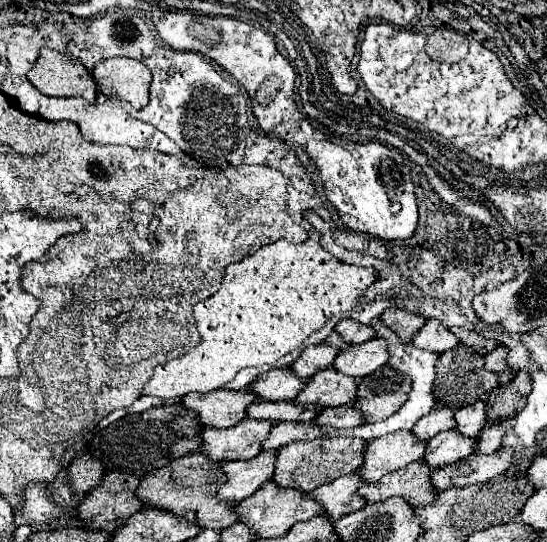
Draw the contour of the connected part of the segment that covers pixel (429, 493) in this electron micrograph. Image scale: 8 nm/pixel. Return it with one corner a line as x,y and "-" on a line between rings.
415,461
391,475
385,475
381,481
363,483
359,487
359,495
363,495
367,501
385,501
389,497
399,495
407,499
413,507
429,505
439,495
429,483
435,469
439,467
429,467
423,461

